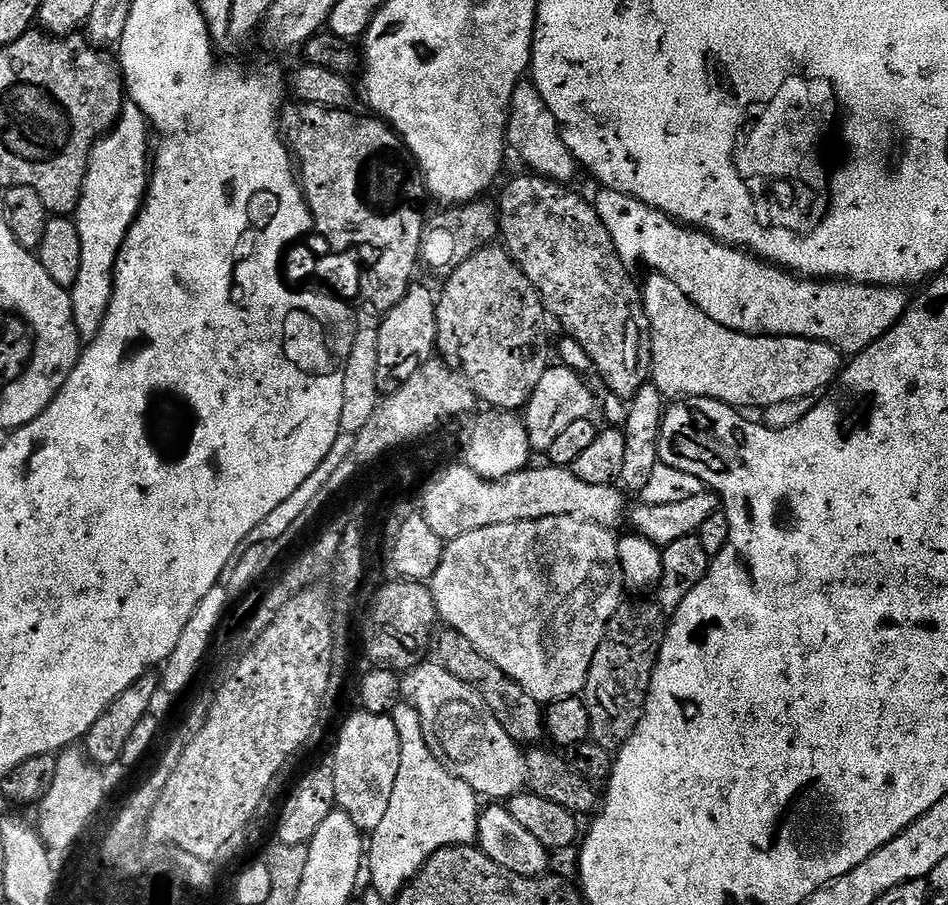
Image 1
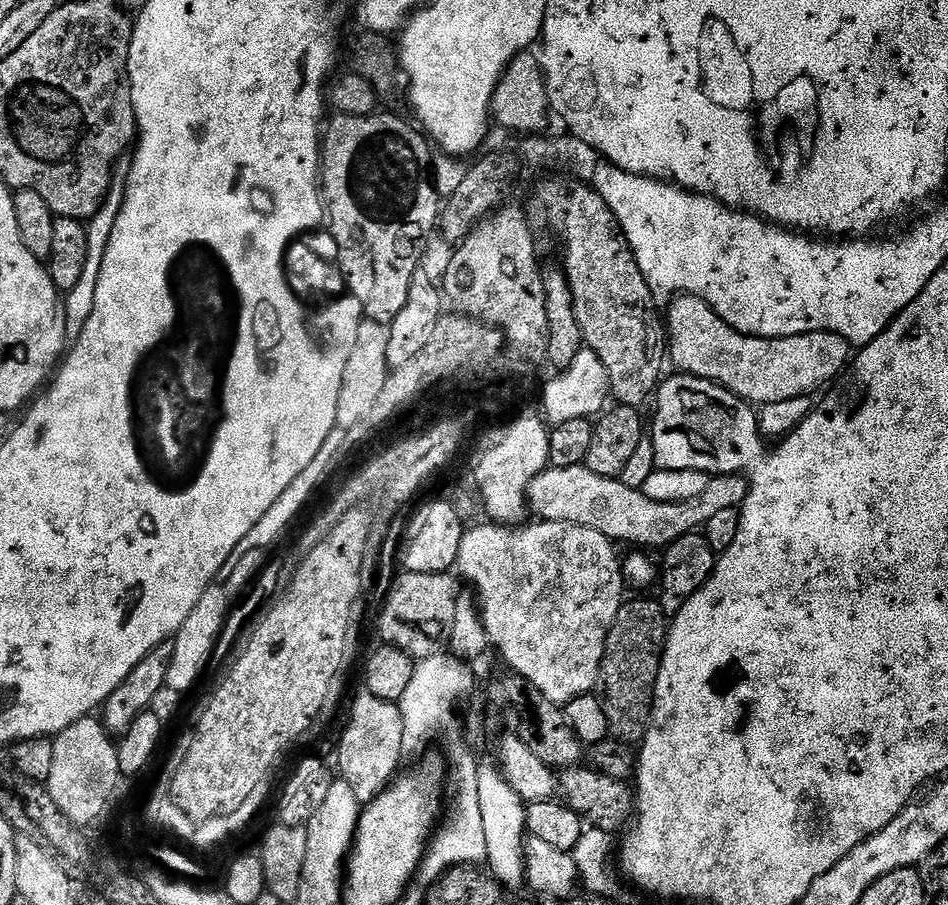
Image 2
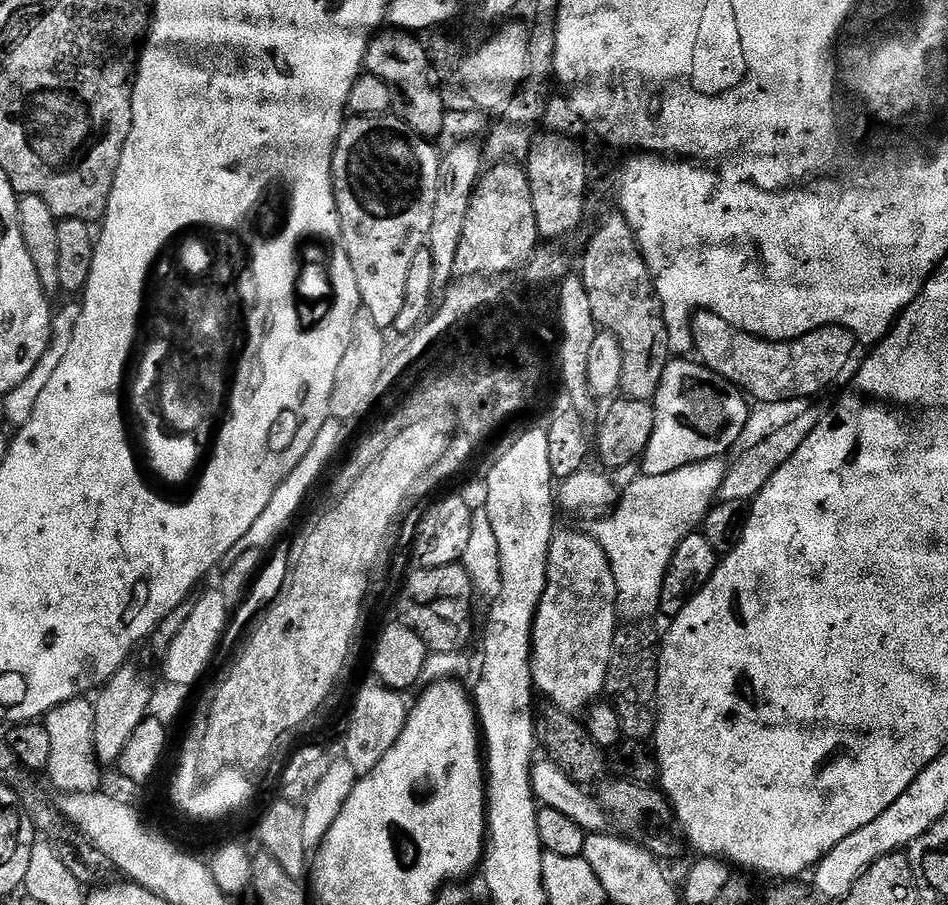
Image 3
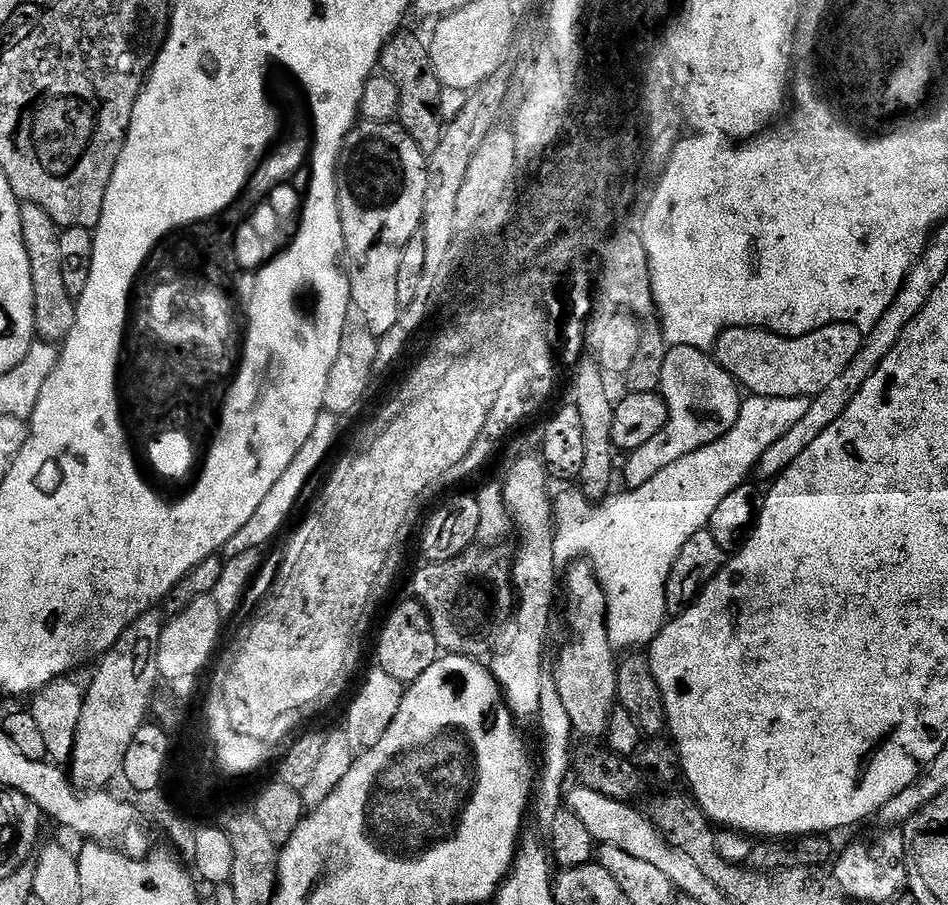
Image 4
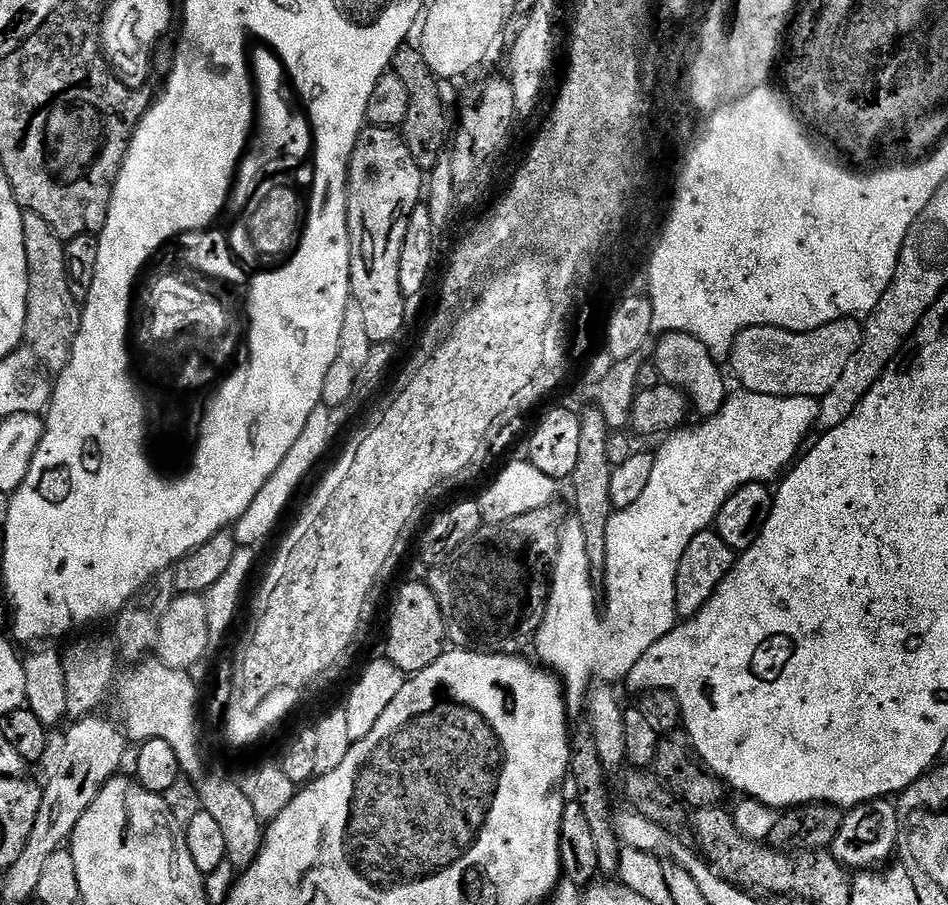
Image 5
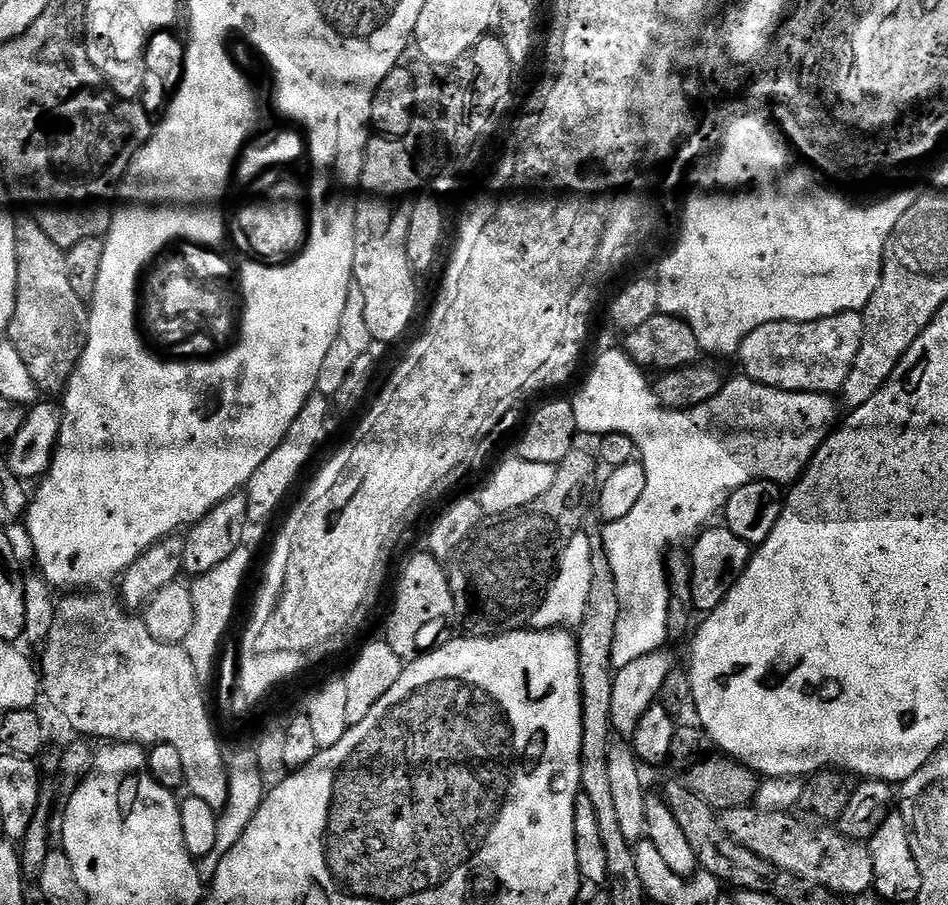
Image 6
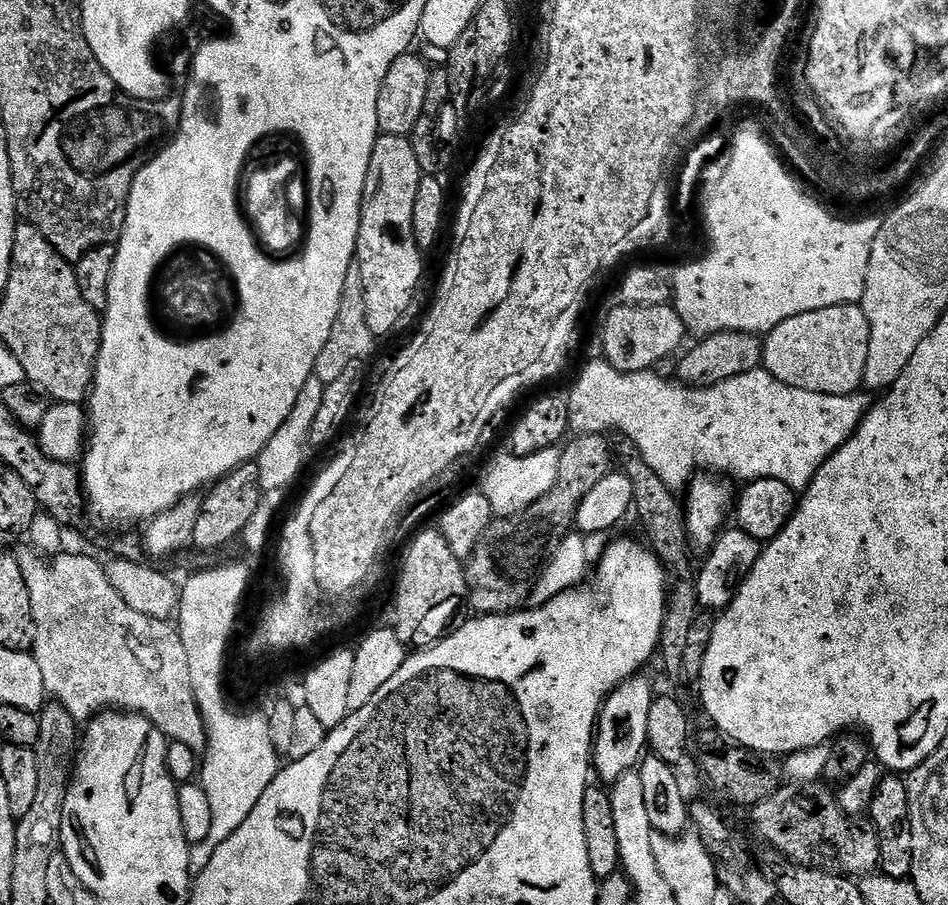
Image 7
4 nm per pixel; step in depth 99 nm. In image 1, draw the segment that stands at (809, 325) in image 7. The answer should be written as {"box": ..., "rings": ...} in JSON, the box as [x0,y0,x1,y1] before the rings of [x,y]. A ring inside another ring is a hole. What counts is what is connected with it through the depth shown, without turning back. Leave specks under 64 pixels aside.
{"box":[642,274,842,410],"rings":[[[655,274],[647,278],[648,281],[643,281],[642,291],[652,345],[650,380],[665,398],[709,396],[737,410],[772,408],[775,404],[791,405],[823,393],[842,371],[841,352],[826,342],[797,336],[747,336],[745,332],[735,332],[714,322],[714,318],[710,318],[686,294],[682,294],[682,290],[678,290],[670,278]]]}

